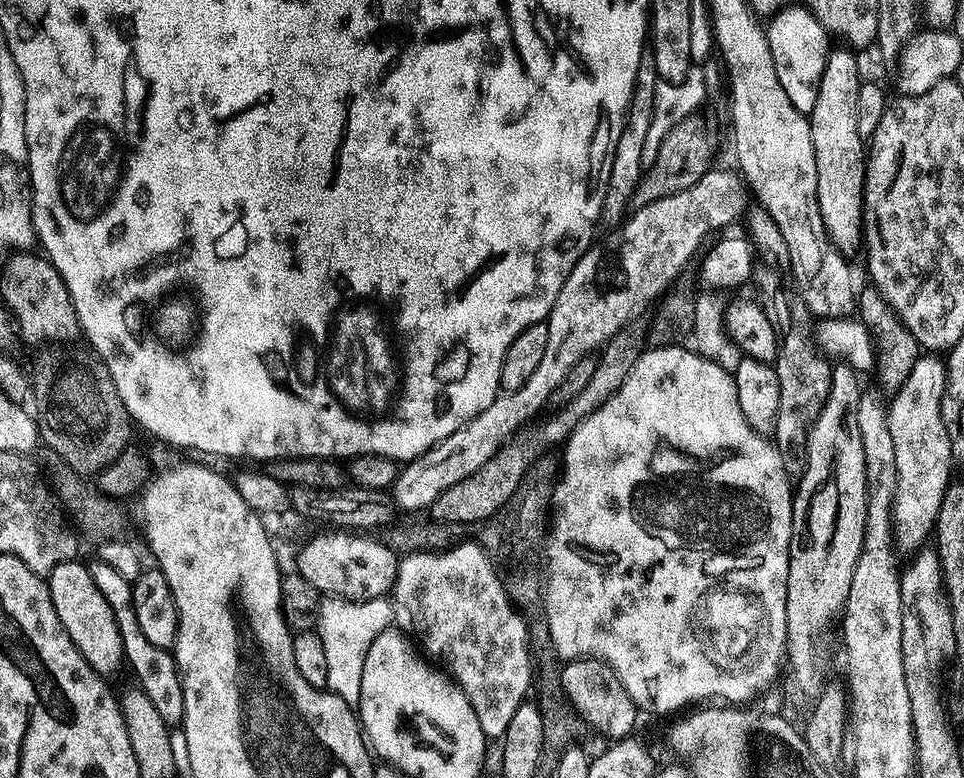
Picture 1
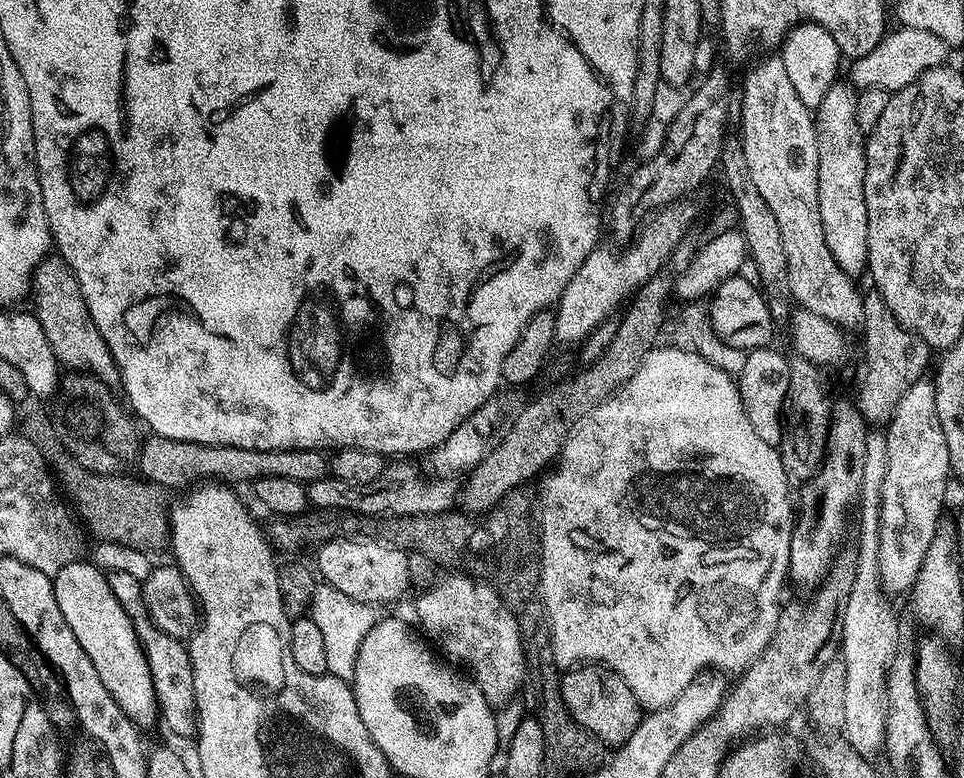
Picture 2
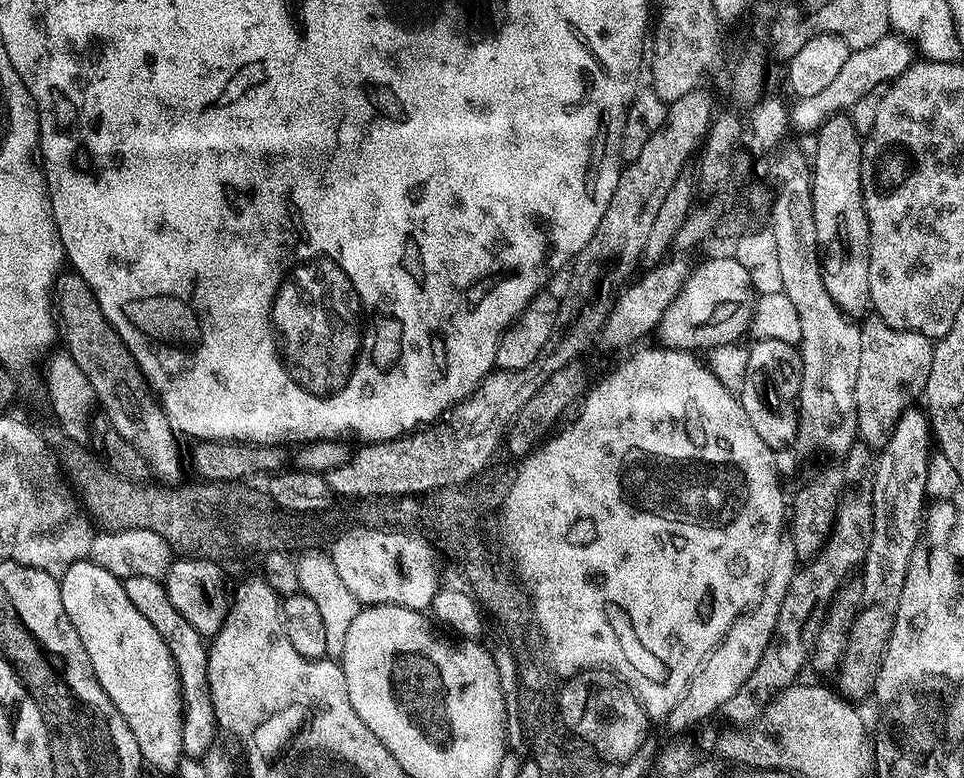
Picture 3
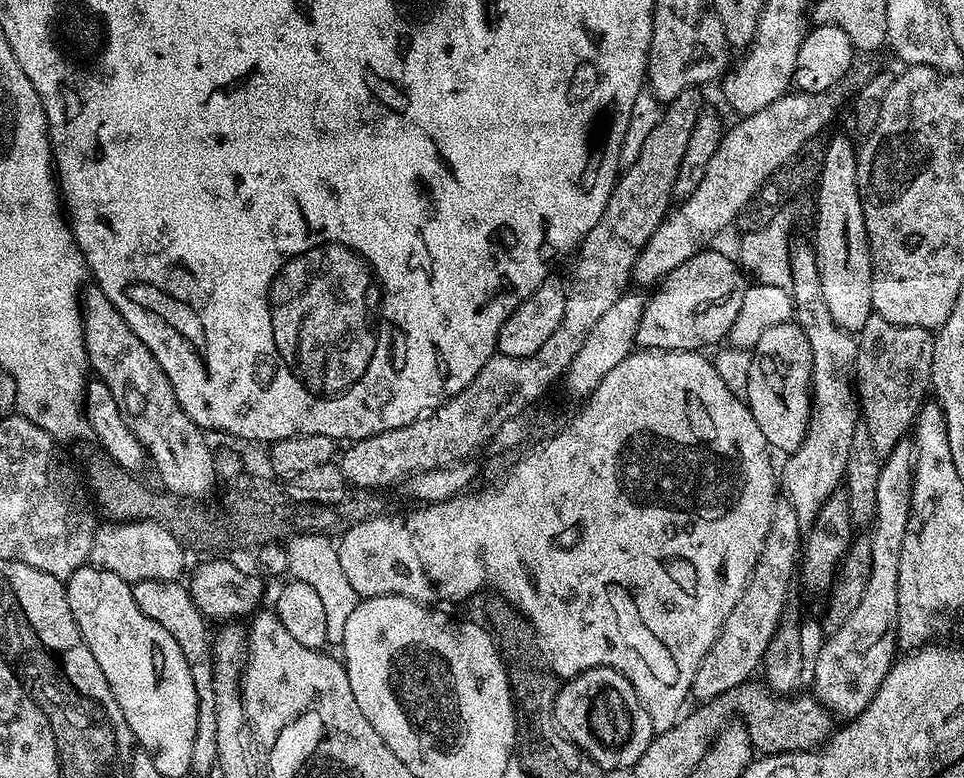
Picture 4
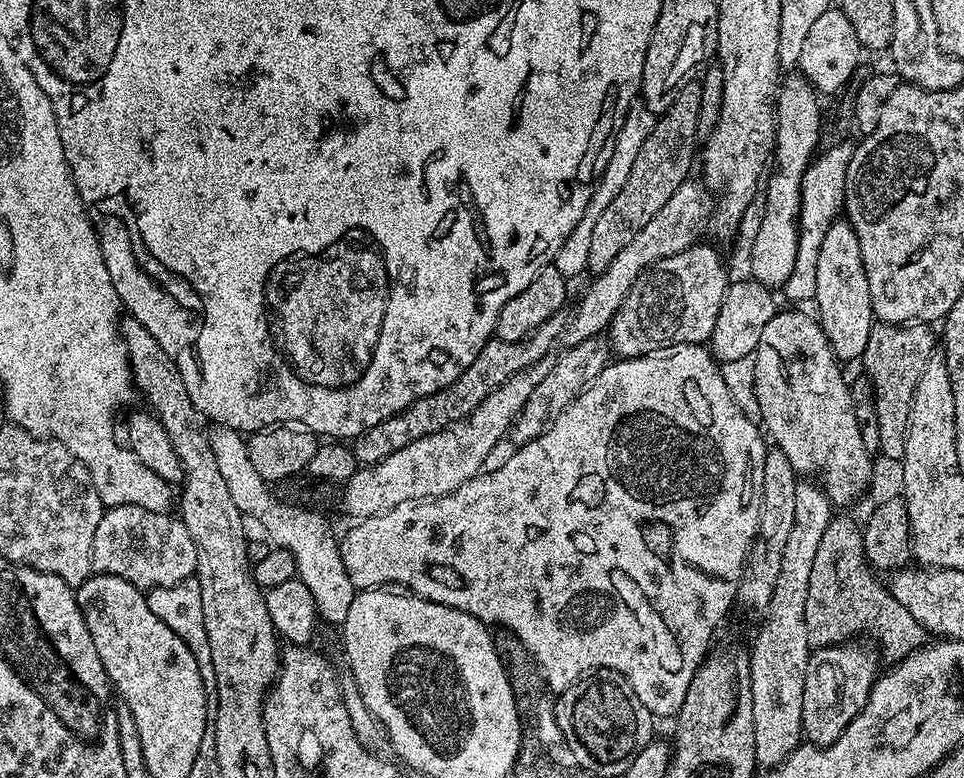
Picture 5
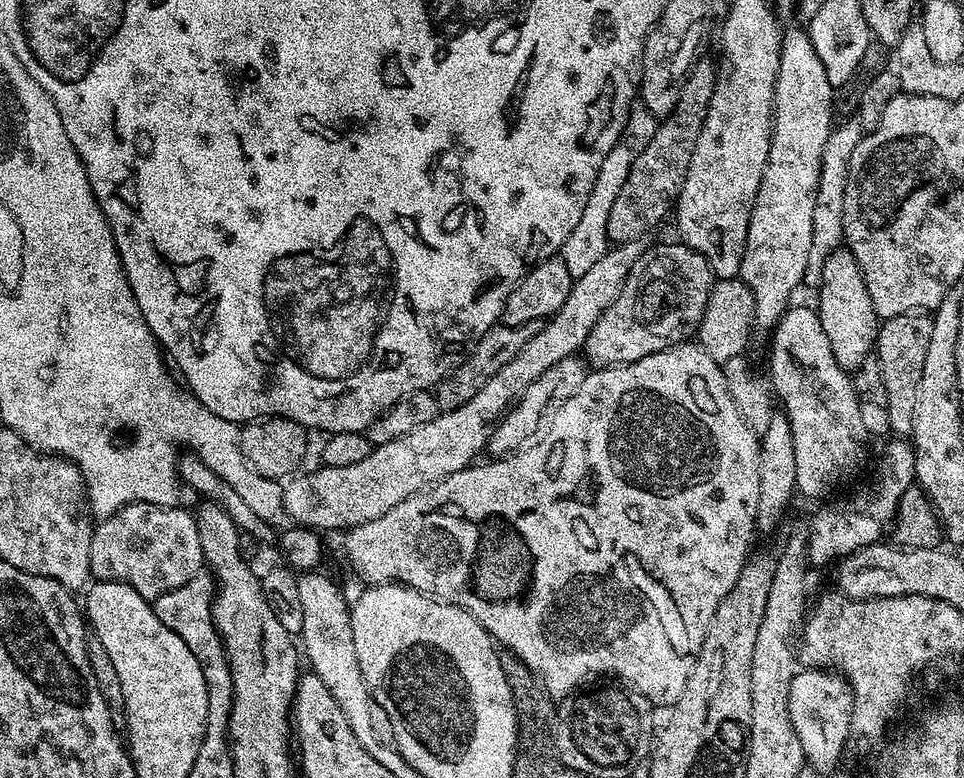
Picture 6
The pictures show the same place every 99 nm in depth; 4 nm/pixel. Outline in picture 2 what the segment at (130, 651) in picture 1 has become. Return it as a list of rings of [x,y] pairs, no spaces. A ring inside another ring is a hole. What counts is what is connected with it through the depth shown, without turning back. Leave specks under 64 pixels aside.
[[[107,573],[110,590],[114,590],[114,598],[122,602],[122,610],[132,620],[136,637],[144,647],[144,653],[150,666],[150,674],[154,682],[154,694],[158,707],[158,720],[165,724],[176,736],[195,737],[196,734],[196,703],[194,702],[194,674],[188,650],[183,639],[167,636],[150,618],[144,605],[144,585],[138,578],[130,574]]]

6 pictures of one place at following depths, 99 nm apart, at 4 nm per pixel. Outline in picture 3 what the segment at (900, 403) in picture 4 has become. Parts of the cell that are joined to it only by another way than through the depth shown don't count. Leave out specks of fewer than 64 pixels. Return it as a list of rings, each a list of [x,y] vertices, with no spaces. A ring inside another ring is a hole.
[[[875,314],[863,317],[862,359],[858,366],[858,386],[854,386],[854,402],[858,410],[857,437],[873,450],[882,450],[898,426],[898,418],[923,397],[930,378],[933,341],[917,332],[898,330]]]

